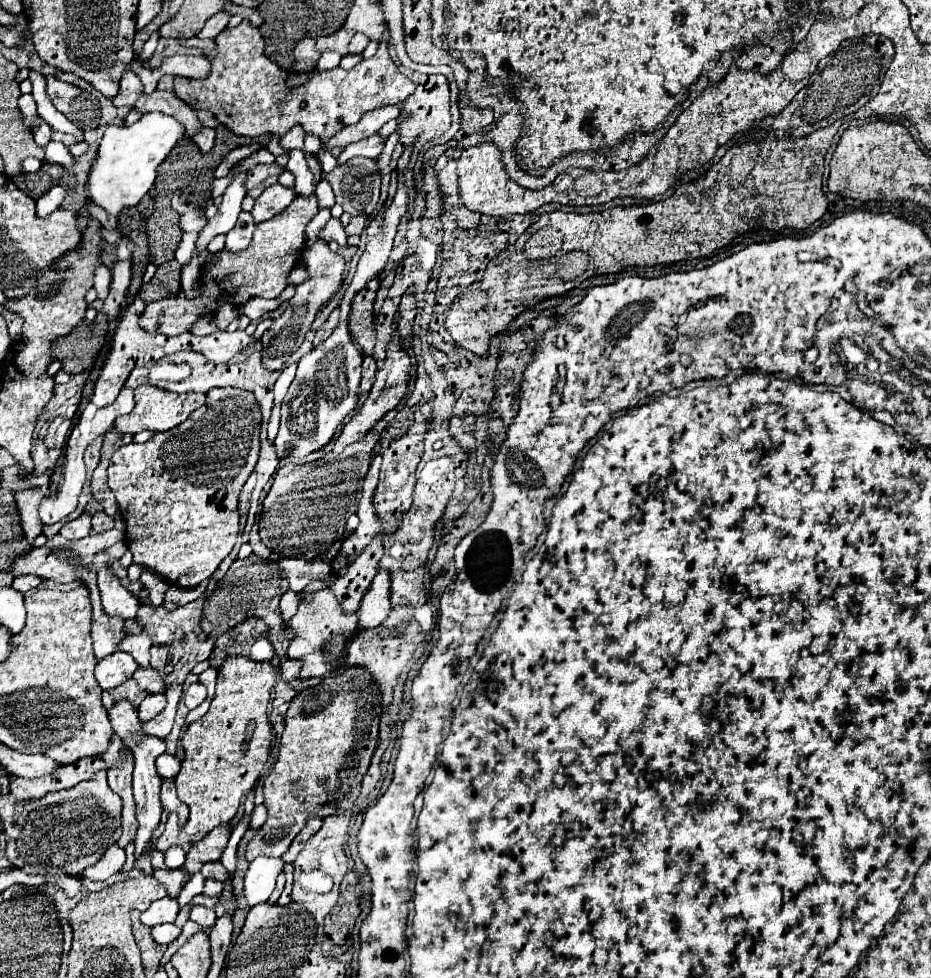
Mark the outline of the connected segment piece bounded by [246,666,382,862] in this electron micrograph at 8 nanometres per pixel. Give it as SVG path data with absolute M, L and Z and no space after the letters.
M350 666L338 676L324 678L318 686L304 690L292 700L286 714L286 730L280 740L278 762L264 782L268 820L248 842L248 862L258 856L280 858L310 814L326 818L336 810L348 810L356 802L372 752L380 740L380 714L380 686L368 670L358 666Z

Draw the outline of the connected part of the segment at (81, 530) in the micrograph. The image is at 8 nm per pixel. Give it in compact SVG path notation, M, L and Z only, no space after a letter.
M84 512L80 518L76 518L76 520L72 520L72 522L66 522L66 524L62 526L60 534L62 534L64 538L68 538L68 540L84 538L84 536L88 536L88 534L90 534L90 530L92 530L90 520L92 520L92 516Z

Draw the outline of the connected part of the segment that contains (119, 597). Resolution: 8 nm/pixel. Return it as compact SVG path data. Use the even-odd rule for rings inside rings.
M110 566L98 570L98 586L102 594L102 606L106 608L108 616L122 616L124 620L136 618L140 606L138 598L122 586Z

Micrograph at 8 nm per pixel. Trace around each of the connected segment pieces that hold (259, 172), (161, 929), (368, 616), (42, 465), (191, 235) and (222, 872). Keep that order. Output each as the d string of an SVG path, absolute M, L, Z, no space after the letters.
M260 164L256 168L252 168L248 174L246 174L246 182L244 182L244 188L246 188L246 194L250 198L258 198L268 186L276 184L278 182L278 176L282 174L282 168L278 164L272 164L272 166L266 166L266 164Z
M162 924L162 926L152 928L152 938L158 944L170 944L180 936L180 932L182 930L178 926L174 926L174 924Z
M380 570L370 586L370 590L366 590L360 608L358 608L358 630L370 630L380 626L388 614L392 610L390 604L390 572L388 570Z
M34 440L32 460L34 460L34 466L36 466L36 474L42 474L52 464L50 458L48 458L48 448L40 440Z
M186 232L186 234L184 234L182 244L180 244L178 250L176 250L176 260L178 260L180 264L186 264L186 262L192 258L194 246L196 246L196 238L198 238L196 232Z
M206 862L206 866L202 866L202 874L206 878L214 876L214 878L222 878L222 882L226 882L224 886L224 898L228 900L234 900L234 894L232 894L232 874L222 866L222 862Z

